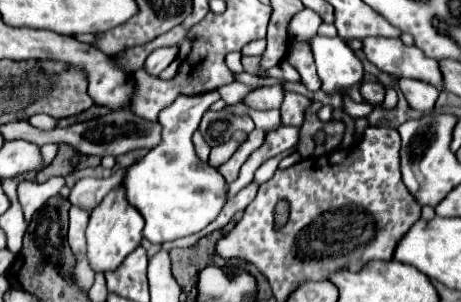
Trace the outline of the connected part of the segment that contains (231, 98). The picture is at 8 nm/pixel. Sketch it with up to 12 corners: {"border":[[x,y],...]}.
{"border":[[243,82],[219,88],[227,104],[239,104],[249,92],[259,86],[247,86]]}

